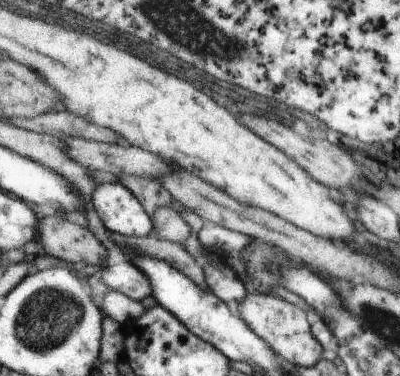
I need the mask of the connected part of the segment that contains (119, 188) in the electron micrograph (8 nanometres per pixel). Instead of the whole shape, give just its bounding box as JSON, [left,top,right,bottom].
[94,181,155,238]

